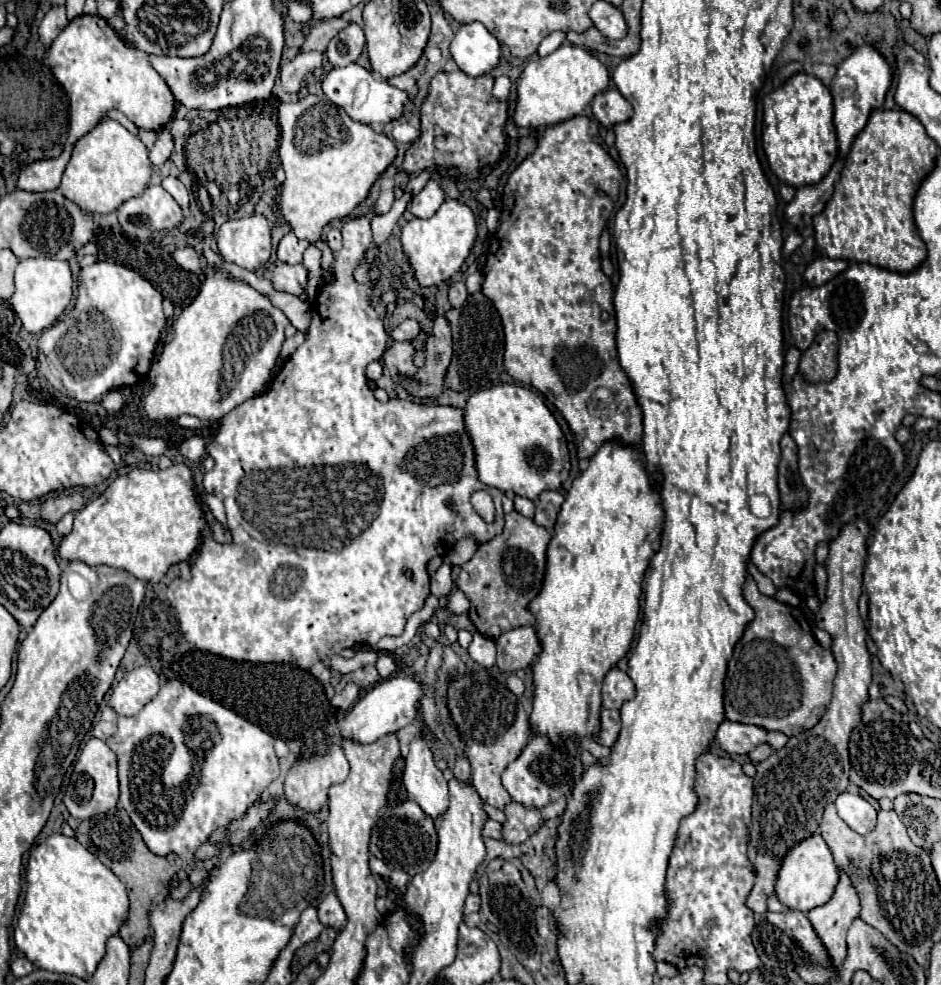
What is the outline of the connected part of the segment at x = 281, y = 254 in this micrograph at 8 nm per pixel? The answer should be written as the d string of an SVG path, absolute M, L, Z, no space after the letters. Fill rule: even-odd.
M292 231L286 233L278 245L278 261L282 263L302 263L302 253L308 247L308 241L300 241Z

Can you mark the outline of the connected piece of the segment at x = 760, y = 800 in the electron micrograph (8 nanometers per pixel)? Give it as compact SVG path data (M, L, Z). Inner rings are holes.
M864 521L852 523L852 527L844 527L844 535L836 539L836 543L830 543L830 555L826 561L826 573L828 573L828 589L826 589L826 601L820 605L816 613L816 625L824 631L828 631L834 639L832 653L838 663L838 673L834 679L834 697L824 713L824 717L818 721L816 727L810 731L804 731L796 737L790 737L786 747L782 751L774 751L766 761L756 763L756 777L754 777L754 805L752 805L752 829L750 829L750 841L748 841L748 857L756 867L756 883L752 893L748 895L746 905L754 911L756 917L762 917L766 909L766 899L774 893L776 877L782 867L782 859L786 853L804 841L810 835L820 833L820 819L824 813L824 807L828 803L834 803L836 797L846 791L848 787L848 773L850 773L850 755L848 755L848 741L854 727L860 725L862 717L862 705L868 701L868 685L870 685L870 655L866 649L866 629L858 615L858 597L862 593L862 571L864 571L864 557L866 557L866 537L868 537L868 525Z

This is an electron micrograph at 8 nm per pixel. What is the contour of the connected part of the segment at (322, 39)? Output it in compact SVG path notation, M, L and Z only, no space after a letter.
M334 17L334 19L322 19L318 21L312 31L308 33L306 37L306 43L304 43L304 51L326 51L330 39L334 35L338 35L344 27L348 27L350 21L342 19L342 17Z

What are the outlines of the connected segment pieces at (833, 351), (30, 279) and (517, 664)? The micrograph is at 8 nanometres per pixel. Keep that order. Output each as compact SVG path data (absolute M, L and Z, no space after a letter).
M820 331L814 343L802 353L800 373L810 383L830 381L838 369L838 337L834 331Z
M22 259L16 267L16 291L10 299L16 315L30 333L38 333L50 327L70 305L72 299L72 271L68 261L56 259Z
M526 625L500 635L496 639L496 651L498 651L496 665L502 671L520 671L526 669L540 655L542 647L536 629Z

